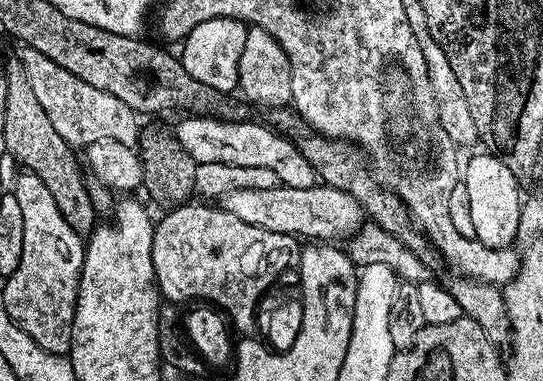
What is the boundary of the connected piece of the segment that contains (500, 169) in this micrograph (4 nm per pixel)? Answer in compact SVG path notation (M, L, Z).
M486 151L472 156L462 169L462 182L470 197L471 221L474 224L476 239L487 248L513 246L519 238L521 209L520 181L506 168L500 158Z

